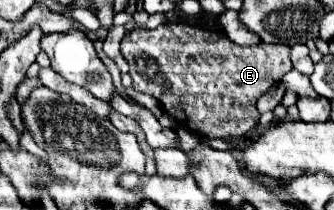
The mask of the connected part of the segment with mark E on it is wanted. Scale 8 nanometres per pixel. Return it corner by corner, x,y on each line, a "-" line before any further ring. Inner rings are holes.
180,21
162,23
156,29
130,29
122,39
122,55
130,63
130,77
134,91
152,95
158,99
168,115
172,115
178,127
186,127
202,137
232,139
242,137
258,127
260,113
256,109
258,97
282,81
282,77
292,69
290,47
288,45
266,45
258,43
252,47
234,45
224,33
210,31
202,25

